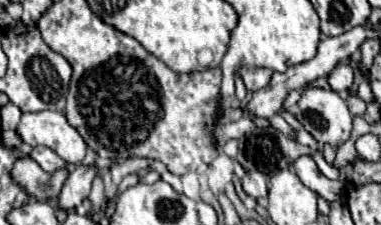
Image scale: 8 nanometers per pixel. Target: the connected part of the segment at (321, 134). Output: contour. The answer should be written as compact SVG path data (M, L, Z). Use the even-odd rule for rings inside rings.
M305 87L295 109L297 121L309 131L319 145L333 145L335 149L351 135L351 113L345 99L331 89Z

